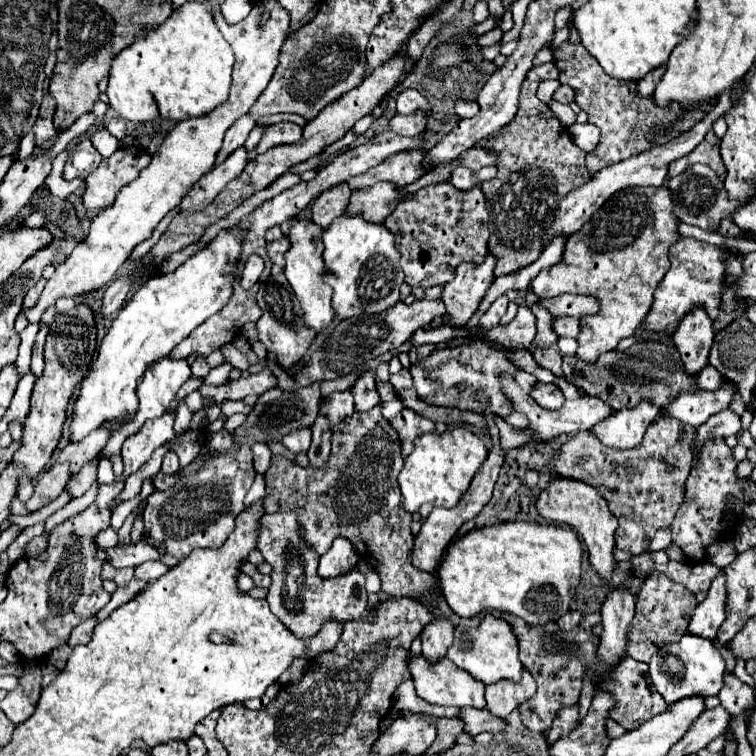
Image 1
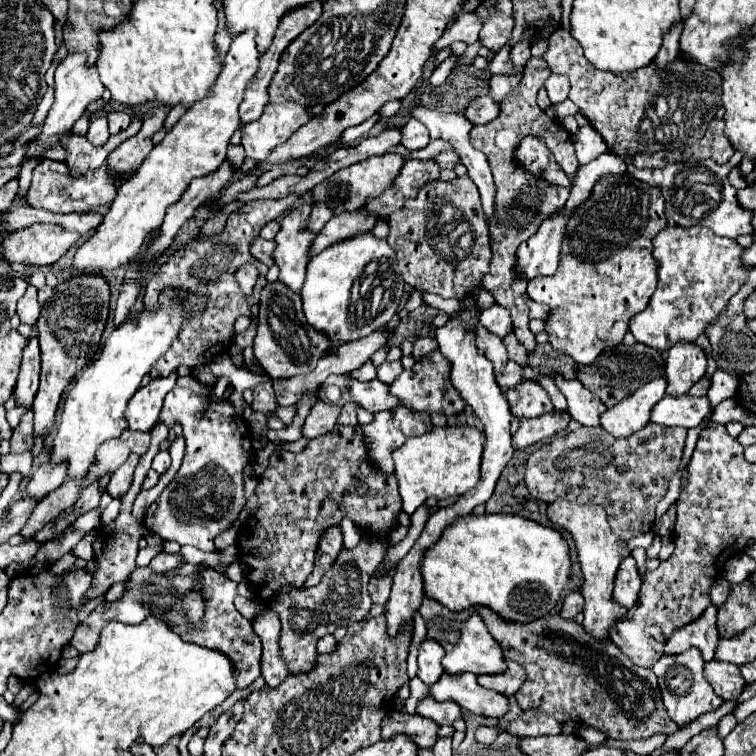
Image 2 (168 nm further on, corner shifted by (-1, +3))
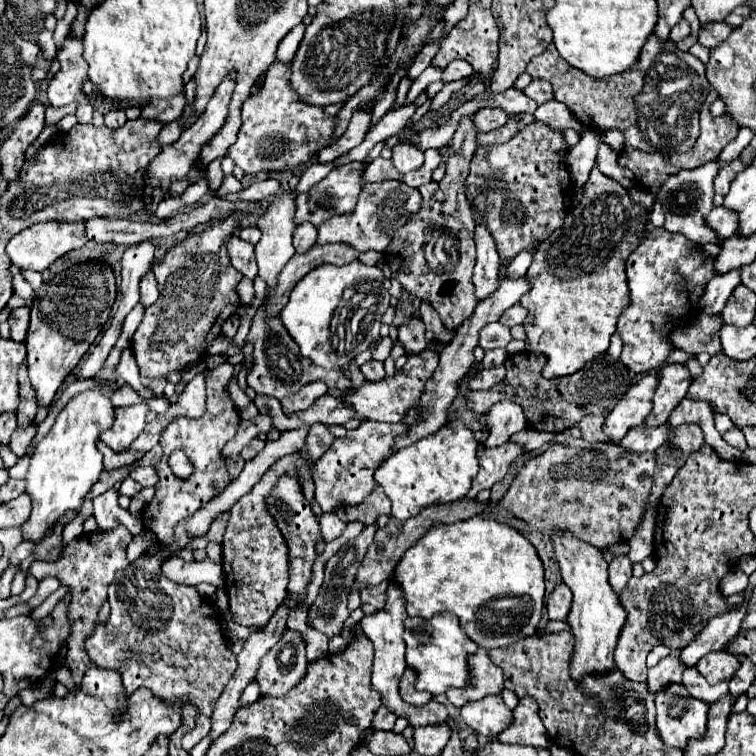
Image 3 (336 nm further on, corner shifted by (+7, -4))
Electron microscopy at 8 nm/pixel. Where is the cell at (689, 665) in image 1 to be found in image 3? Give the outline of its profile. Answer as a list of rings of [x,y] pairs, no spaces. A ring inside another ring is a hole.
[[[670,685],[656,693],[656,727],[662,741],[684,751],[690,739],[704,737],[708,703],[692,699],[684,685]]]

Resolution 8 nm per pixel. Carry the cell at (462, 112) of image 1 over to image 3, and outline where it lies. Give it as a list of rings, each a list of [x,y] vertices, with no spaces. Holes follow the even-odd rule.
[[[484,107],[474,115],[474,123],[478,131],[488,133],[488,131],[504,127],[504,123],[508,123],[508,113],[498,107]]]

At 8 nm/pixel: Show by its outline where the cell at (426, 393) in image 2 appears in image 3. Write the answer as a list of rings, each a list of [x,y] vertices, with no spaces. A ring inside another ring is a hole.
[[[426,347],[422,353],[408,355],[406,365],[402,369],[396,369],[396,373],[392,377],[384,377],[382,381],[374,381],[374,383],[366,381],[360,387],[350,385],[342,399],[348,401],[348,405],[352,405],[352,409],[356,409],[354,419],[400,423],[408,407],[418,407],[416,403],[420,401],[420,393],[424,389],[424,383],[428,381],[428,377],[436,369],[436,365],[438,365],[438,353],[430,347]]]

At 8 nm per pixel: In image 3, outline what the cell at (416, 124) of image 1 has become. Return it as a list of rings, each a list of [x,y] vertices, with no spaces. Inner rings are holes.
[[[398,143],[392,151],[394,151],[392,163],[400,173],[410,173],[414,169],[420,169],[422,163],[424,163],[424,153],[414,145]]]

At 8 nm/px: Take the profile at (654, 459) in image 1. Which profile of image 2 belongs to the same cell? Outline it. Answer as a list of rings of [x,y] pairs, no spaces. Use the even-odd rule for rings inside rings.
[[[650,422],[638,434],[630,438],[612,438],[600,426],[582,426],[576,432],[554,438],[536,452],[530,454],[526,466],[526,486],[534,500],[554,502],[556,498],[566,498],[578,504],[594,502],[606,508],[612,532],[622,540],[632,540],[638,534],[650,532],[654,528],[654,508],[668,492],[670,478],[678,472],[682,462],[682,450],[686,442],[686,432],[680,426],[656,426]]]

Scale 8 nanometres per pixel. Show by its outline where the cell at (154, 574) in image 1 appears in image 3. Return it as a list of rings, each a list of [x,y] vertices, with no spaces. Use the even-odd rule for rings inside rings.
[[[172,557],[162,563],[162,573],[176,581],[186,585],[198,585],[198,583],[210,583],[214,587],[224,585],[224,569],[220,563],[214,563],[210,559],[204,561],[184,561],[180,557]]]

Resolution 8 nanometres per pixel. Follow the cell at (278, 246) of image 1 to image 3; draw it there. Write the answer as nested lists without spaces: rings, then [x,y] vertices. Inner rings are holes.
[[[236,233],[232,235],[232,239],[228,239],[226,243],[228,249],[228,257],[230,263],[248,279],[254,279],[258,275],[258,267],[256,267],[256,257],[254,257],[254,245],[242,241]]]

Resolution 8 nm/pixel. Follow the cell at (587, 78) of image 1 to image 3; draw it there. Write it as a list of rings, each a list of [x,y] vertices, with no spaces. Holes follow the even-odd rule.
[[[654,35],[648,39],[648,43],[644,43],[640,53],[640,69],[632,67],[628,73],[616,73],[616,77],[596,79],[570,67],[558,55],[554,43],[550,43],[542,55],[528,63],[526,73],[534,79],[550,81],[554,99],[568,105],[572,115],[584,127],[598,133],[620,129],[626,137],[626,147],[660,155],[692,149],[700,133],[700,107],[710,85],[704,63],[698,57],[678,51],[670,39],[660,41]]]

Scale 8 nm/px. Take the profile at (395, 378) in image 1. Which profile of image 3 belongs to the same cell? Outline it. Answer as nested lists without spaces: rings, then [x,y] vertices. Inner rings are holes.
[[[368,361],[360,369],[368,381],[380,381],[384,377],[384,363],[382,361]]]

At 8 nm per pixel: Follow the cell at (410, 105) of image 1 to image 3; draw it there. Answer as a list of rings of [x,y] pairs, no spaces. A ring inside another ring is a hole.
[[[484,225],[476,227],[476,267],[472,283],[476,287],[476,299],[484,301],[484,297],[492,295],[496,291],[496,285],[500,283],[500,259],[496,253],[496,247],[492,243],[490,233],[484,229]]]

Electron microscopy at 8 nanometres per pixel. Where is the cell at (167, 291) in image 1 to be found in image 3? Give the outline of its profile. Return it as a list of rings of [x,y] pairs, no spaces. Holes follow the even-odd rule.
[[[114,381],[76,395],[60,411],[54,427],[38,443],[30,459],[24,493],[32,501],[32,513],[22,525],[22,537],[24,541],[36,543],[32,557],[38,561],[56,561],[62,555],[62,529],[70,521],[70,517],[66,517],[66,511],[80,511],[84,497],[104,469],[102,453],[96,449],[96,441],[100,433],[106,431],[114,421],[114,405],[108,399],[114,393],[112,385]],[[48,529],[52,529],[52,535],[46,535]]]

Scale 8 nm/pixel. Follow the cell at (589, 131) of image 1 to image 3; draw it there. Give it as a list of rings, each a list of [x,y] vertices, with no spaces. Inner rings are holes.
[[[586,129],[582,133],[580,143],[568,151],[566,165],[568,165],[568,171],[570,171],[572,183],[576,187],[584,187],[584,183],[588,181],[588,173],[596,163],[598,143],[600,143],[600,135],[592,129]]]

